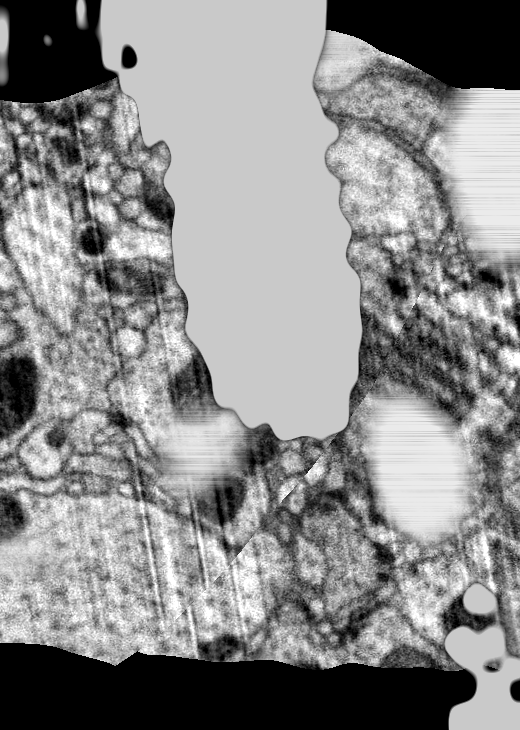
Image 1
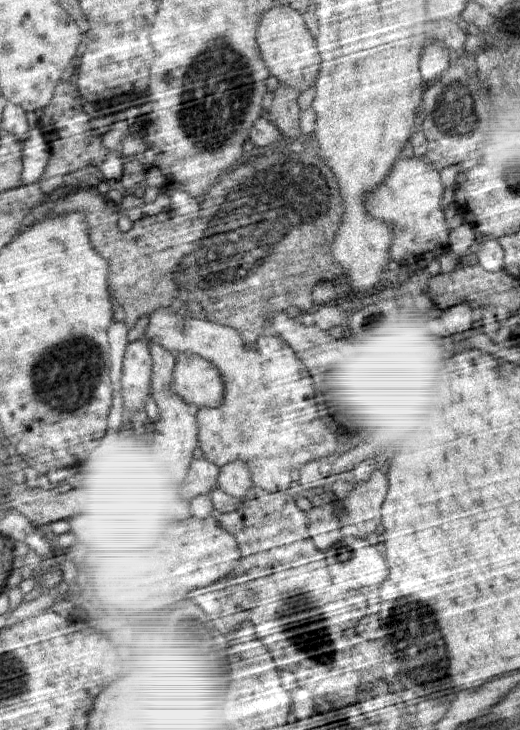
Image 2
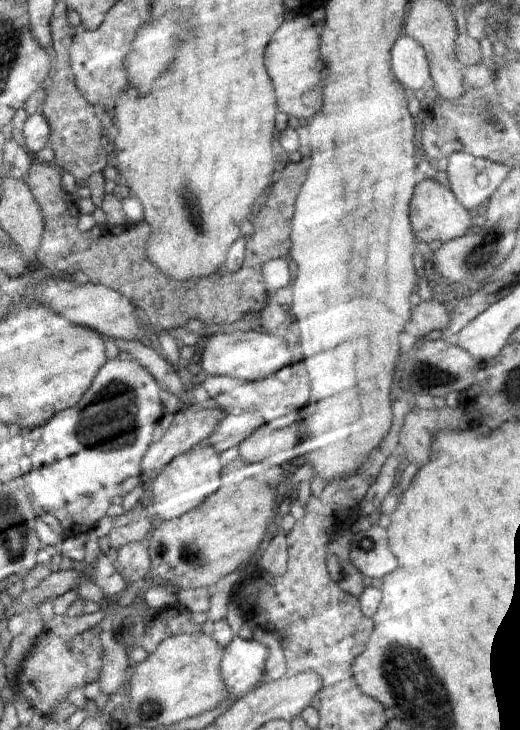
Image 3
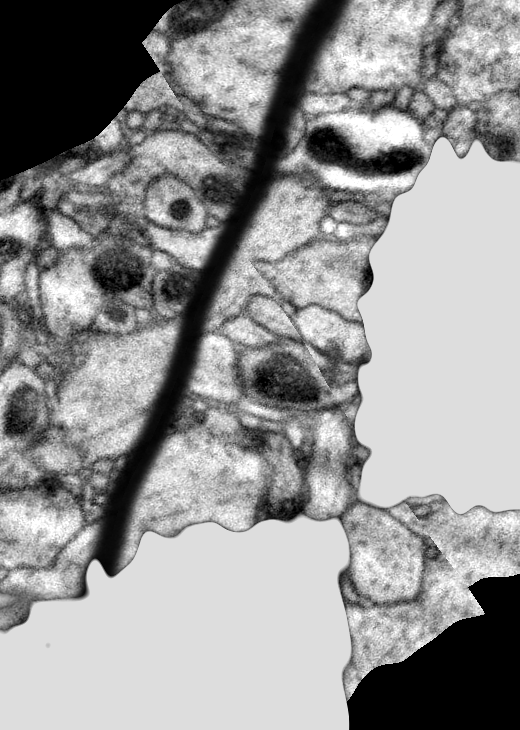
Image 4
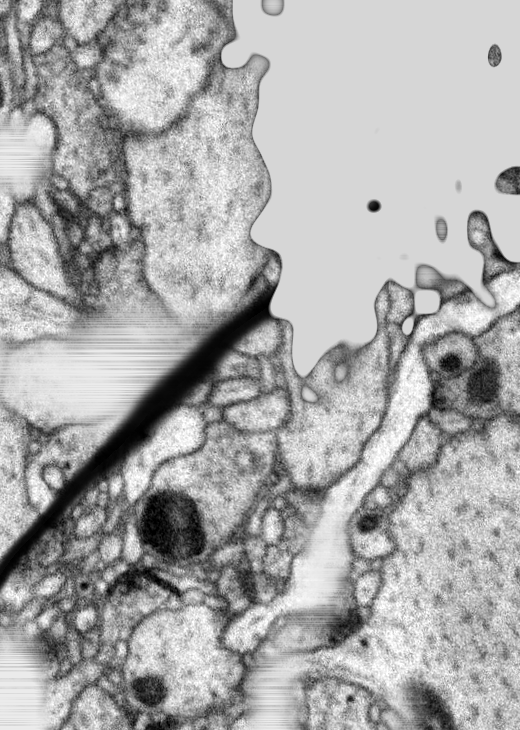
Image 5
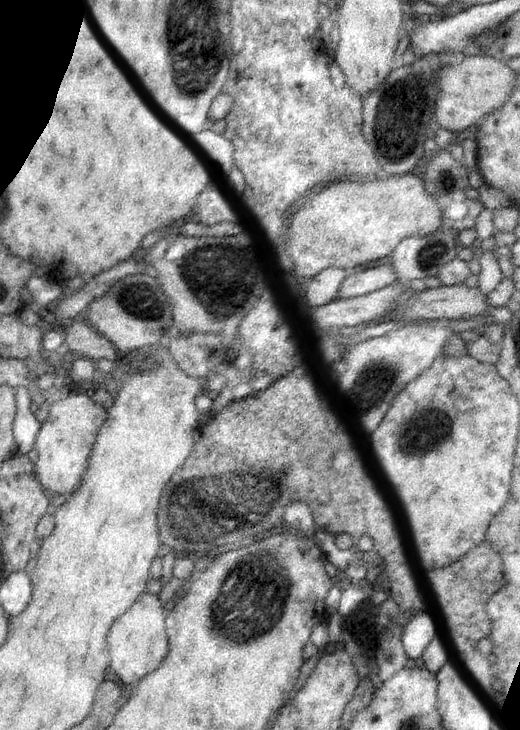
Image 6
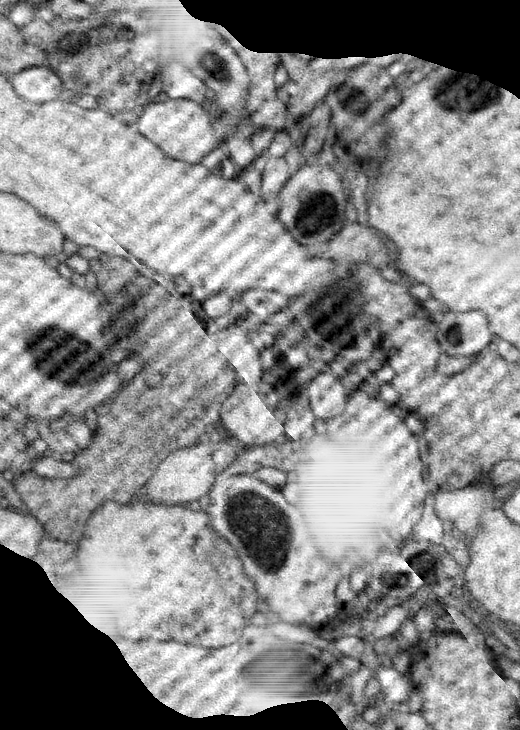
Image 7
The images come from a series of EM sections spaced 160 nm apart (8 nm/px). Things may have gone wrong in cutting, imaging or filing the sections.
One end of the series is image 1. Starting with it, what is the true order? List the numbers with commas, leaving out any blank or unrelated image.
1, 2, 6, 7, 3, 5, 4

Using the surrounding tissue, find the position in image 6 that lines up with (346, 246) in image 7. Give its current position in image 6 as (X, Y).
(159, 268)

